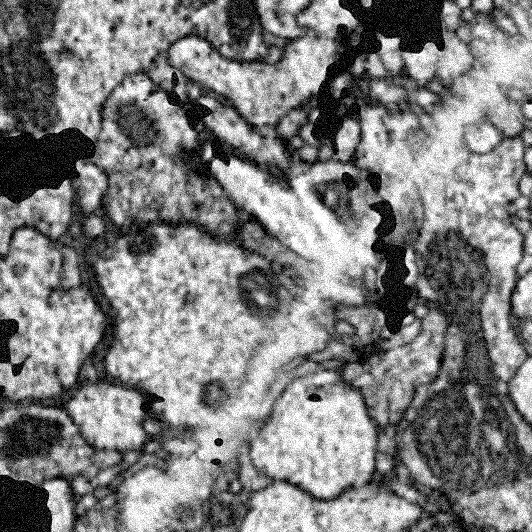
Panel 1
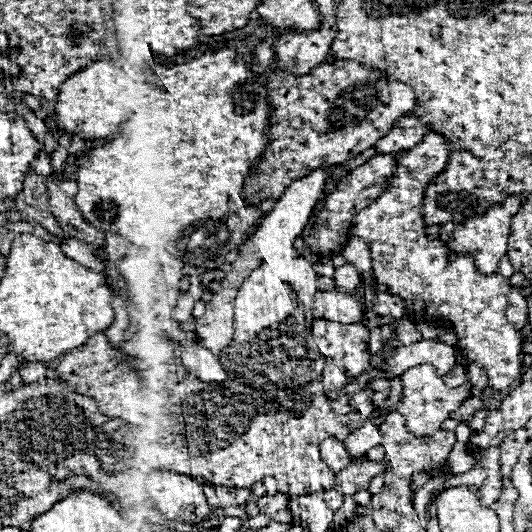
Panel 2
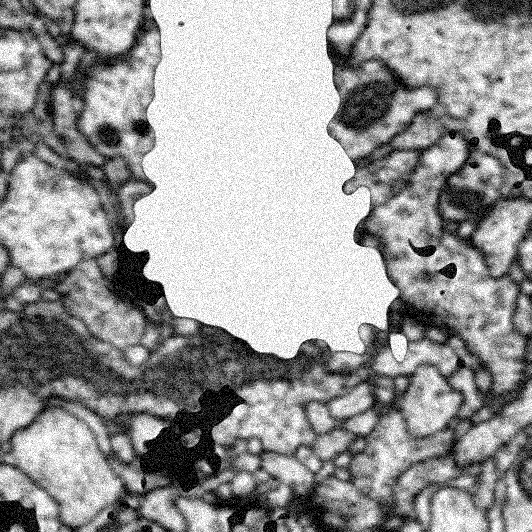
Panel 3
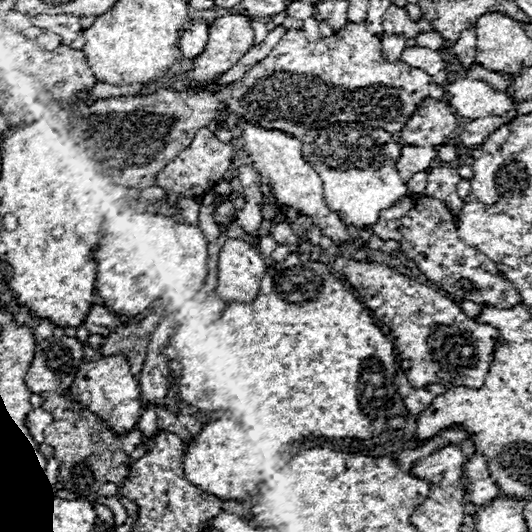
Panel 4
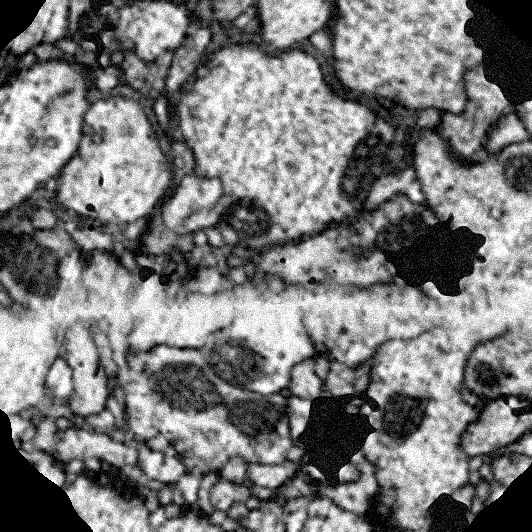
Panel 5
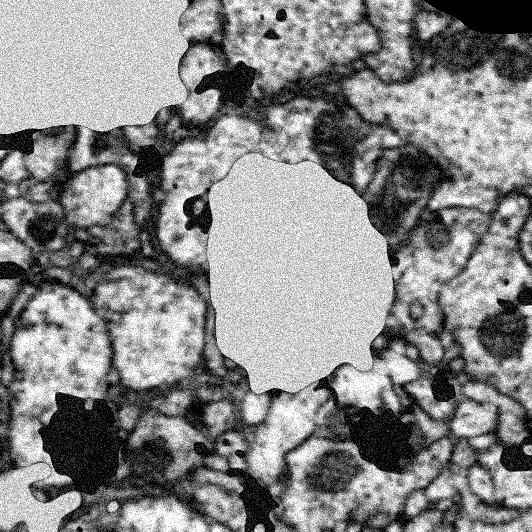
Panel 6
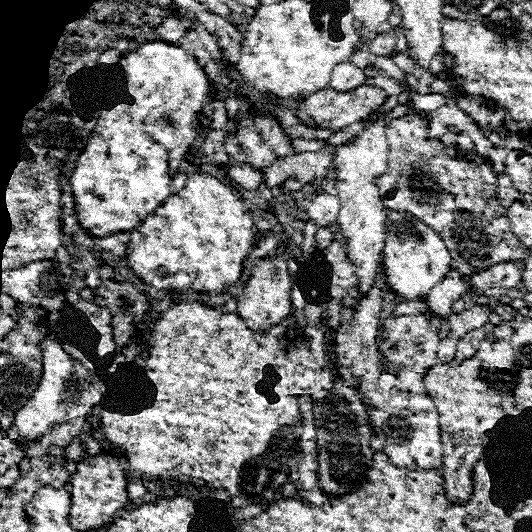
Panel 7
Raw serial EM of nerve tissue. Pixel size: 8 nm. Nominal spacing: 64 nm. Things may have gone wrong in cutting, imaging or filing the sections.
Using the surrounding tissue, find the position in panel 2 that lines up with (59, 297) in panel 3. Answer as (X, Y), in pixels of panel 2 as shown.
(66, 376)

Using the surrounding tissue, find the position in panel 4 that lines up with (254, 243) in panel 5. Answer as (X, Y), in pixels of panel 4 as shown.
(314, 267)

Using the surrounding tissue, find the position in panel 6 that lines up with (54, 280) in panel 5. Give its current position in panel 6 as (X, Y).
(173, 452)

